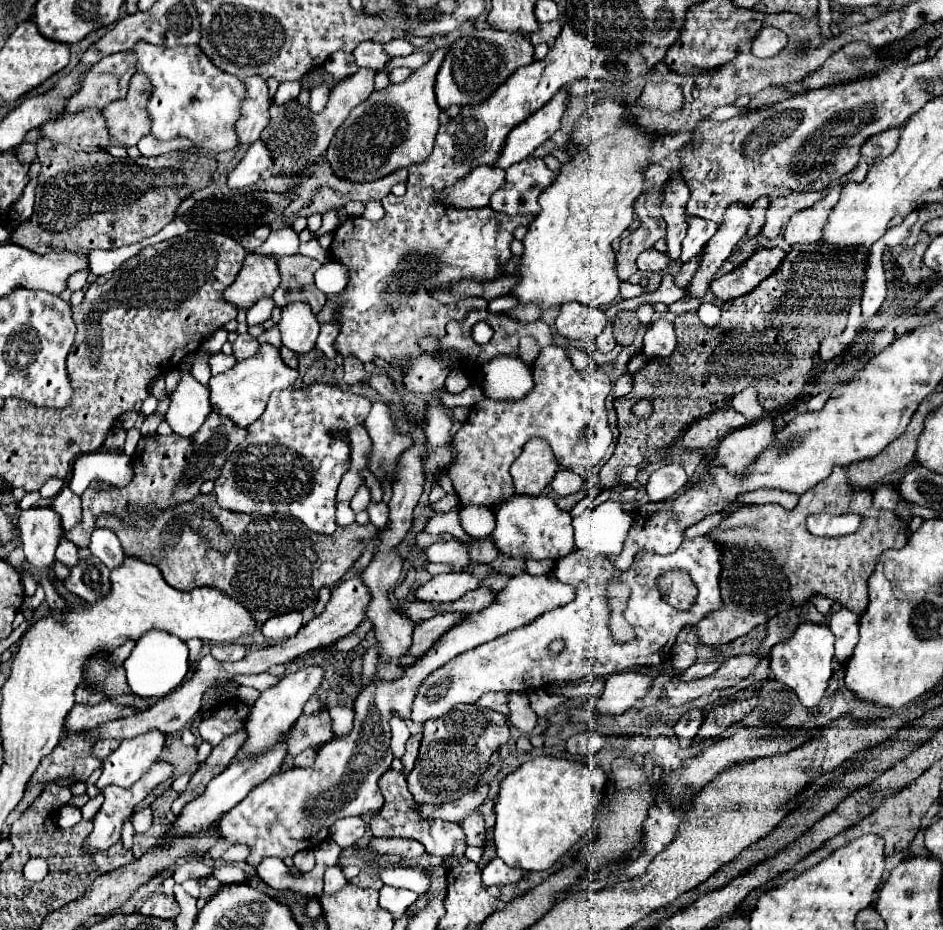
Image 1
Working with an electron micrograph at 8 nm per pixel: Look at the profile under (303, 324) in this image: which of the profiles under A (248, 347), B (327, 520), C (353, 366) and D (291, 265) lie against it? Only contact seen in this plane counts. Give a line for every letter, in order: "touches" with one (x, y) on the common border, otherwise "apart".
A: apart
B: apart
C: apart
D: touches (302, 302)

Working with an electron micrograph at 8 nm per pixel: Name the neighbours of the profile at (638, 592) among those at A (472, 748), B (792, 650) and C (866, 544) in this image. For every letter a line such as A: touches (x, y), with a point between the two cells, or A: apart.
A: touches (449, 710)
B: apart
C: touches (719, 580)

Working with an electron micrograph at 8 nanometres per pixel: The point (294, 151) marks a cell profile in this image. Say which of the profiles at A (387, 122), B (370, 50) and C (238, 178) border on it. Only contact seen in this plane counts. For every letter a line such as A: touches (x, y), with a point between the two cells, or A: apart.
A: touches (344, 121)
B: touches (367, 68)
C: touches (267, 151)

